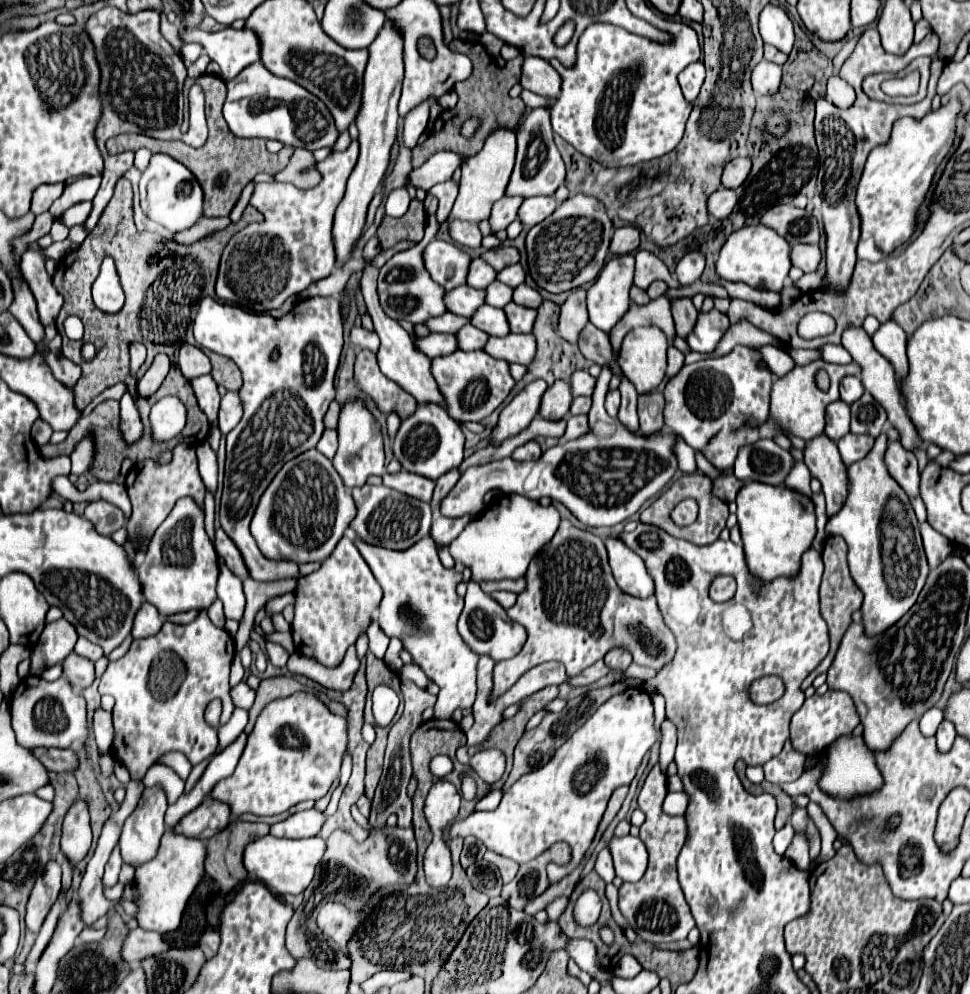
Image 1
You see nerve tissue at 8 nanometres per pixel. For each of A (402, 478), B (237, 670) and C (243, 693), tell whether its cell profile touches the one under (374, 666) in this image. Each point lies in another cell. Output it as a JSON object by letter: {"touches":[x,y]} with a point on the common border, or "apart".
{"A":"apart","B":"apart","C":"apart"}

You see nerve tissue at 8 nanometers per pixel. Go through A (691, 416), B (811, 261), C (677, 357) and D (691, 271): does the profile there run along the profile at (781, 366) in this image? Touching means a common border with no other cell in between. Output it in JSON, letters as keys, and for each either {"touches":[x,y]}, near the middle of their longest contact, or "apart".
{"A":{"touches":[764,362]},"B":"apart","C":"apart","D":"apart"}

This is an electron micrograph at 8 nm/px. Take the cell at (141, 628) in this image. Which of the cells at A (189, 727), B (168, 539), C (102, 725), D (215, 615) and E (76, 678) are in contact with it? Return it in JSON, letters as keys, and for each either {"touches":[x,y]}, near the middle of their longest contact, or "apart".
{"A":{"touches":[150,635]},"B":{"touches":[155,607]},"C":"apart","D":"apart","E":"apart"}

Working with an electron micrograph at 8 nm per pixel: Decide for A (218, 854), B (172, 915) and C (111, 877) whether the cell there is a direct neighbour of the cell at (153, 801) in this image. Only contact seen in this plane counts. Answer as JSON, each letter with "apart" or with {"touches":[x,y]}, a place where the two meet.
{"A":"apart","B":{"touches":[154,855]},"C":{"touches":[120,853]}}

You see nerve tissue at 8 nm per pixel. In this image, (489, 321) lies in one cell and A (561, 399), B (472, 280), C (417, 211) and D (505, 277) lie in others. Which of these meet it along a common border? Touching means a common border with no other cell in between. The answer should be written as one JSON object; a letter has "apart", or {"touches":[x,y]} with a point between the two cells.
{"A":"apart","B":"apart","C":"apart","D":"apart"}

